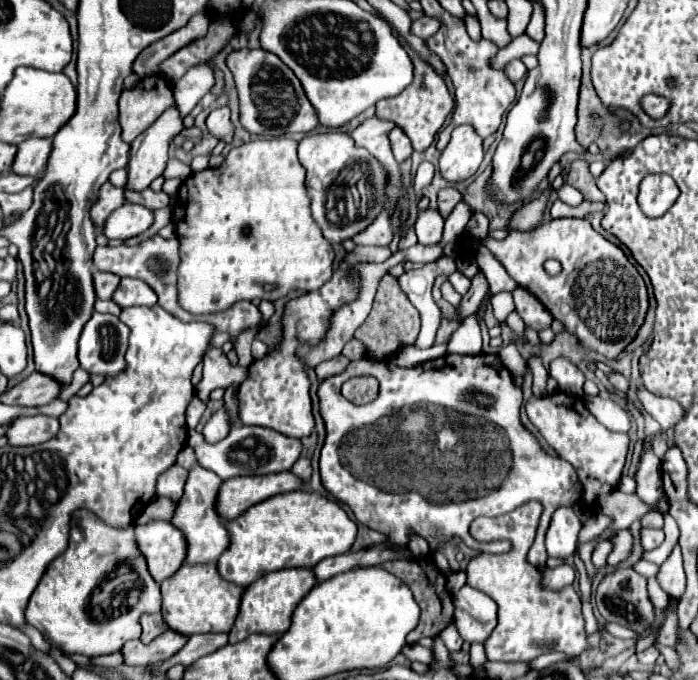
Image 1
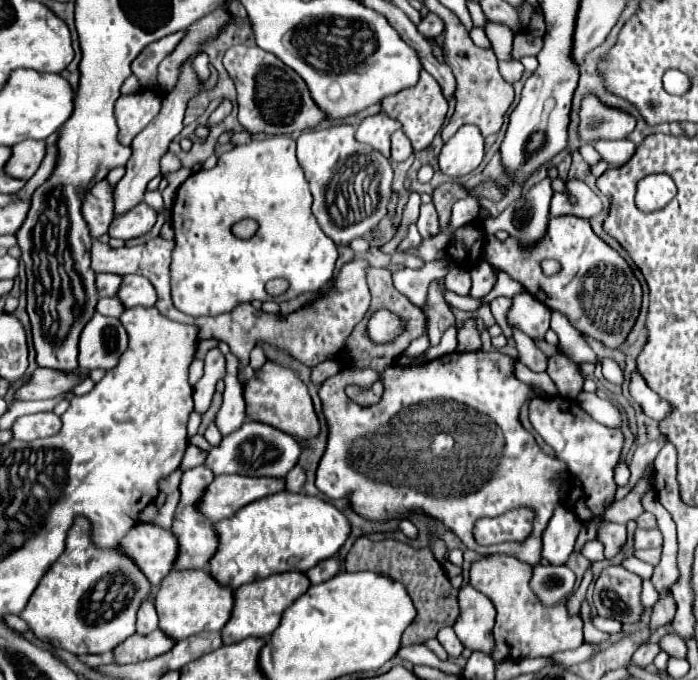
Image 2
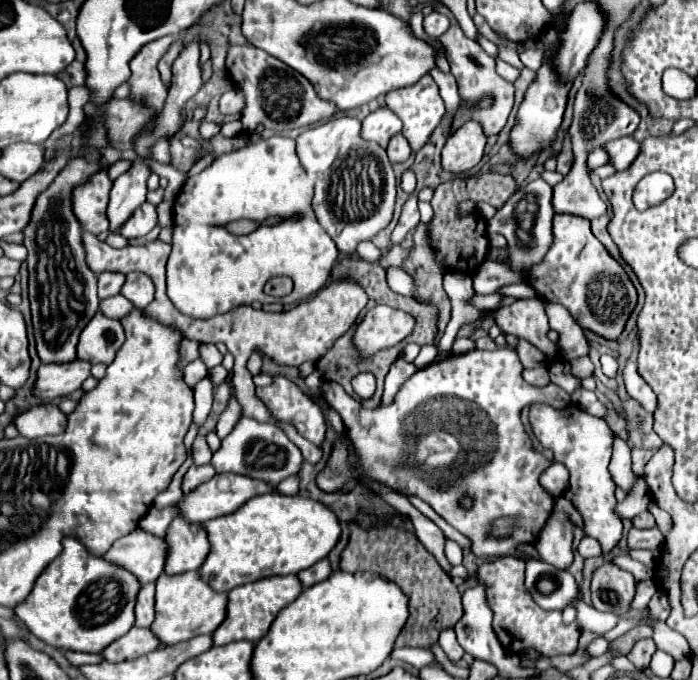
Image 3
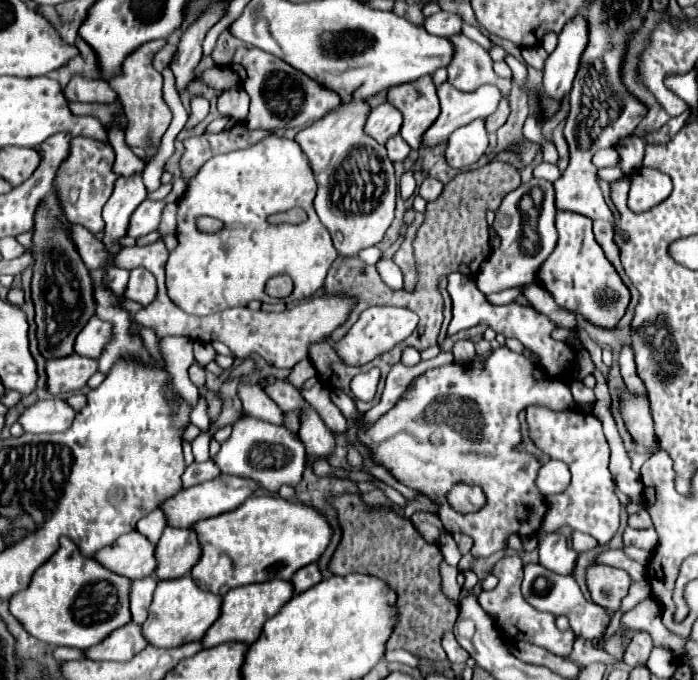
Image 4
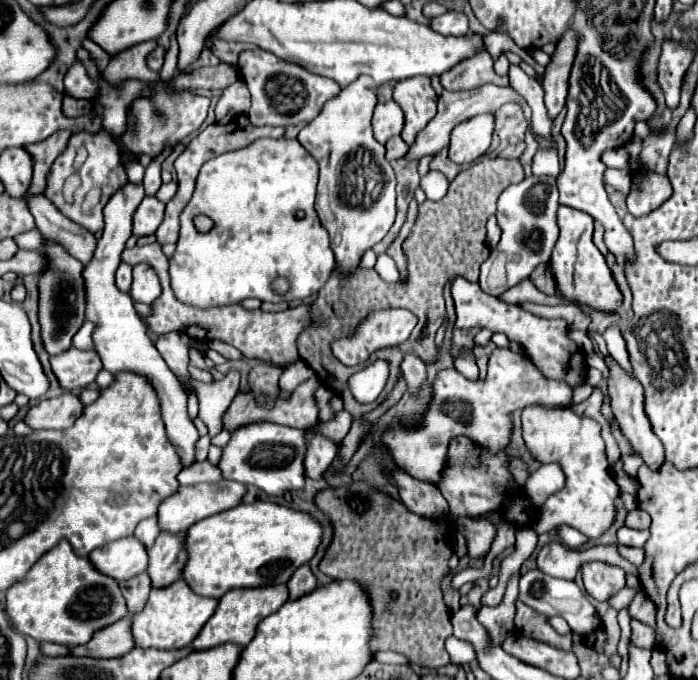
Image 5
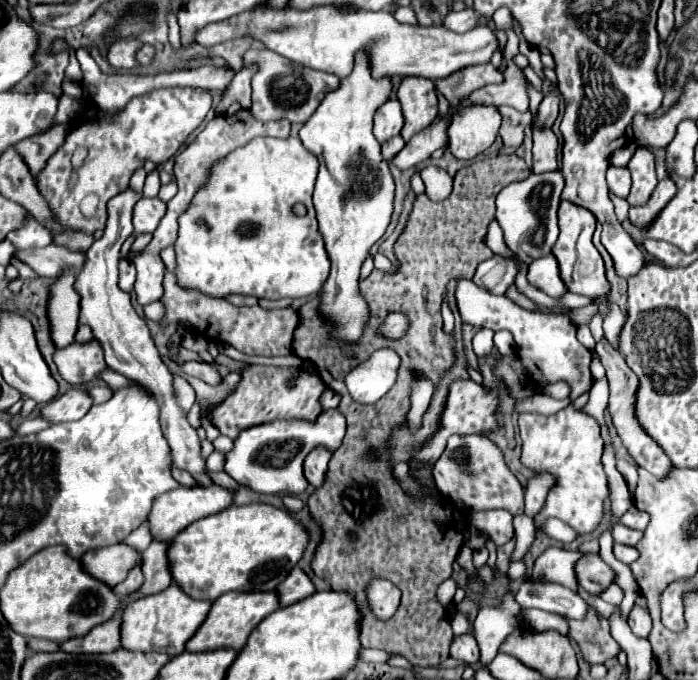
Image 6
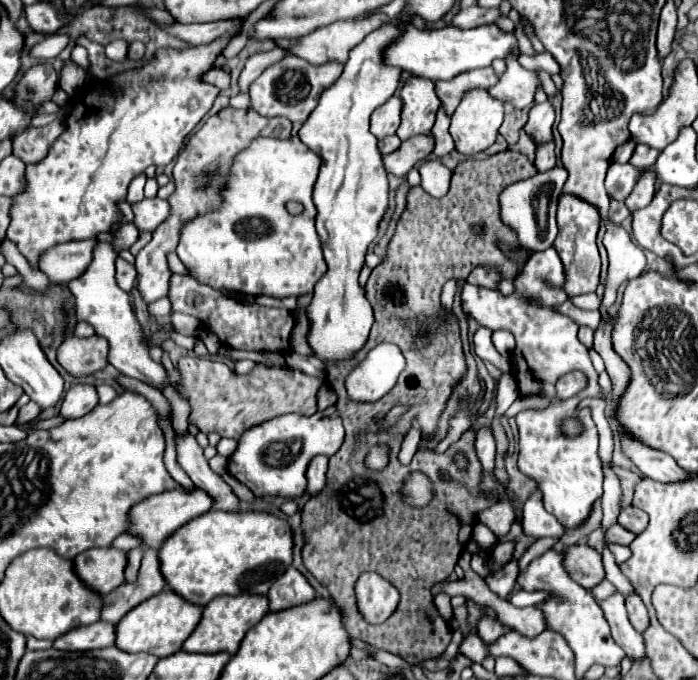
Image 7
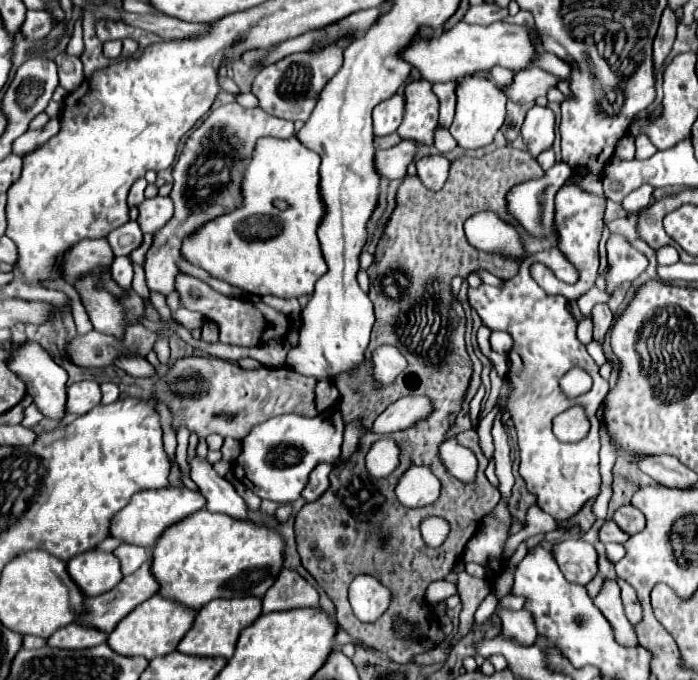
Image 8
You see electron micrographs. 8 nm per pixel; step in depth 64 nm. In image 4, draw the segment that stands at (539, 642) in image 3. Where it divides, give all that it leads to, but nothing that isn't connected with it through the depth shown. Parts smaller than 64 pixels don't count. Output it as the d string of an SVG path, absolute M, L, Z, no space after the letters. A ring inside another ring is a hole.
M509 556L498 560L492 568L492 574L498 578L498 586L490 592L482 592L480 594L480 606L484 610L488 610L488 614L494 618L496 628L502 630L500 636L502 640L524 640L536 646L542 646L544 650L556 654L556 656L568 656L572 652L572 644L576 640L572 630L558 630L556 628L556 616L550 612L540 612L534 606L530 606L522 592L520 592L520 584L522 584L522 559L520 556Z

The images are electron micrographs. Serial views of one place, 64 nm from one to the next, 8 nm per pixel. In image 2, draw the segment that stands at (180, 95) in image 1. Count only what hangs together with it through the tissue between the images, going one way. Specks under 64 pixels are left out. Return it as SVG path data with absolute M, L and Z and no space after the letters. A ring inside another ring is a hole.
M200 54L200 56L196 56L196 60L192 62L192 68L194 68L194 74L198 76L200 84L204 84L204 82L210 78L210 64L208 64L208 54Z

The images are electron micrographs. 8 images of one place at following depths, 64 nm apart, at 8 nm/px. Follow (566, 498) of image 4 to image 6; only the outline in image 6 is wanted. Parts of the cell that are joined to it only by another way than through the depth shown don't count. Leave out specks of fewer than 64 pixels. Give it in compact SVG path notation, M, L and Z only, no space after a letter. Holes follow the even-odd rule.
M568 406L552 416L538 412L520 414L522 462L534 472L548 470L558 476L558 484L550 490L544 508L536 514L536 530L548 518L558 518L580 534L590 534L598 528L604 516L604 502L608 500L608 478L602 470L602 438L600 426L588 414Z

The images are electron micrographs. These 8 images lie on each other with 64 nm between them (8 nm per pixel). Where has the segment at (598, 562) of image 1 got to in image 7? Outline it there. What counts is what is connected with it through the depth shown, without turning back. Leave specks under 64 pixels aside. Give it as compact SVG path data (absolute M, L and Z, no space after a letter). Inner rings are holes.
M534 488L534 492L524 502L524 534L530 538L562 538L566 528L544 510L542 504L542 492L540 488Z

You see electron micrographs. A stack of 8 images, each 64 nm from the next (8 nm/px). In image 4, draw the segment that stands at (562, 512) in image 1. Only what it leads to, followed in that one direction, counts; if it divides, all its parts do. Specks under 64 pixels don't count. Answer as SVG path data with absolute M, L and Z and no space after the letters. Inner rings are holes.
M542 532L538 534L538 544L540 544L540 564L560 574L572 572L578 554L570 548L568 538L564 534Z

